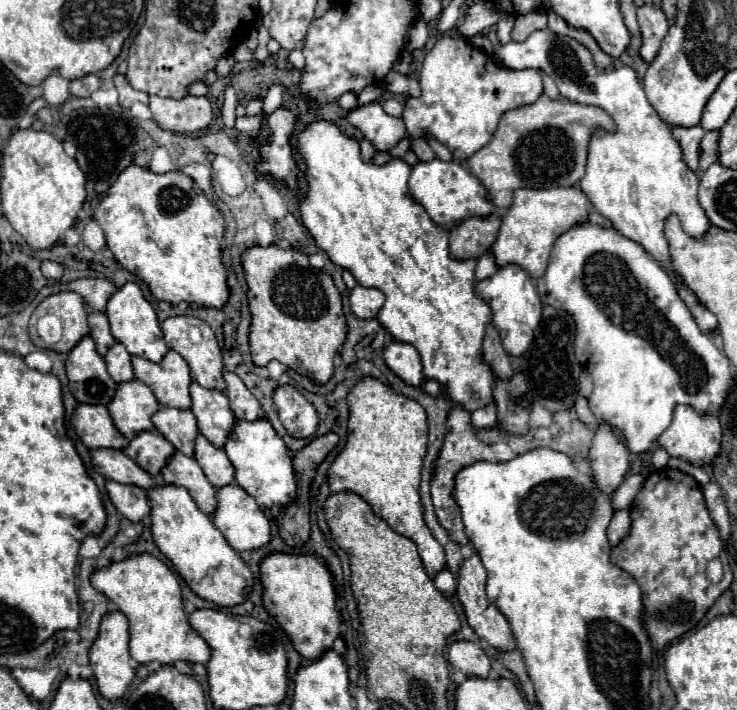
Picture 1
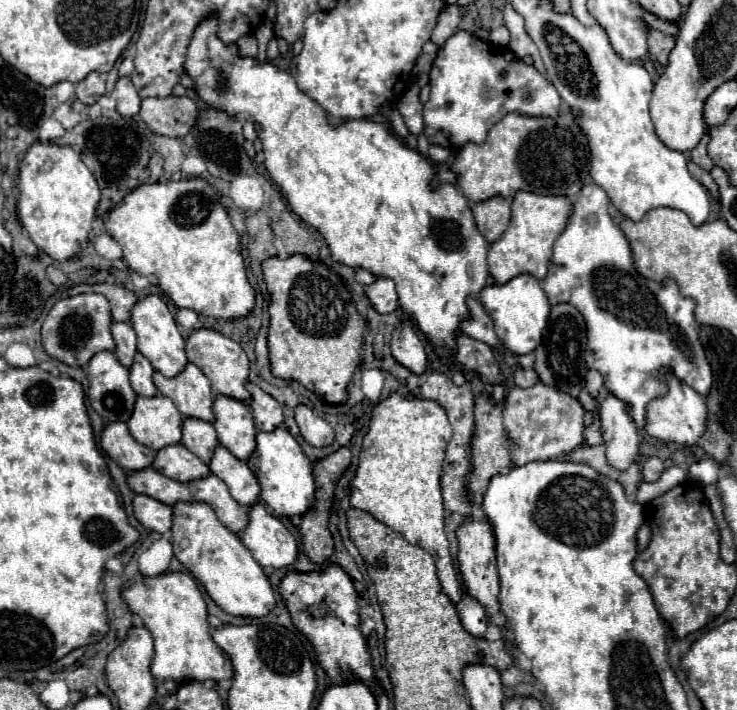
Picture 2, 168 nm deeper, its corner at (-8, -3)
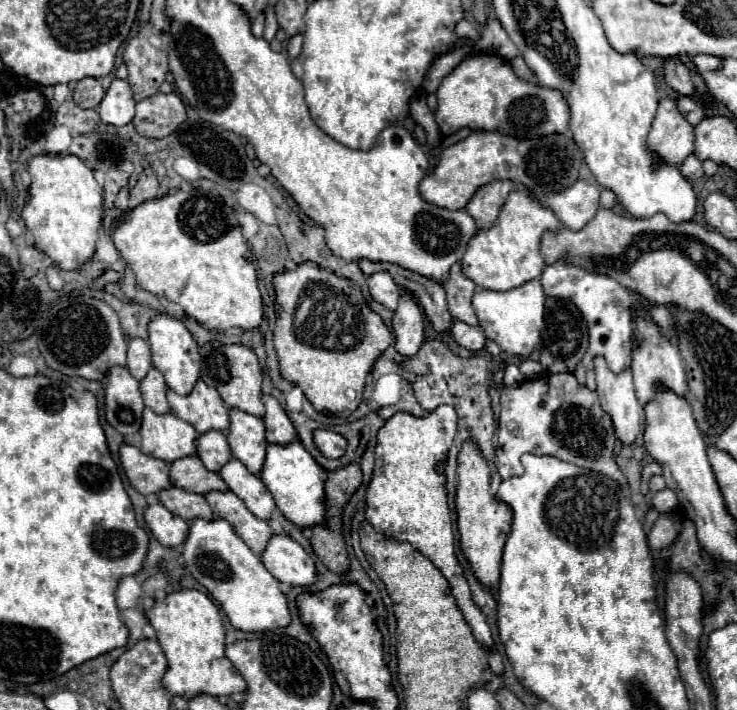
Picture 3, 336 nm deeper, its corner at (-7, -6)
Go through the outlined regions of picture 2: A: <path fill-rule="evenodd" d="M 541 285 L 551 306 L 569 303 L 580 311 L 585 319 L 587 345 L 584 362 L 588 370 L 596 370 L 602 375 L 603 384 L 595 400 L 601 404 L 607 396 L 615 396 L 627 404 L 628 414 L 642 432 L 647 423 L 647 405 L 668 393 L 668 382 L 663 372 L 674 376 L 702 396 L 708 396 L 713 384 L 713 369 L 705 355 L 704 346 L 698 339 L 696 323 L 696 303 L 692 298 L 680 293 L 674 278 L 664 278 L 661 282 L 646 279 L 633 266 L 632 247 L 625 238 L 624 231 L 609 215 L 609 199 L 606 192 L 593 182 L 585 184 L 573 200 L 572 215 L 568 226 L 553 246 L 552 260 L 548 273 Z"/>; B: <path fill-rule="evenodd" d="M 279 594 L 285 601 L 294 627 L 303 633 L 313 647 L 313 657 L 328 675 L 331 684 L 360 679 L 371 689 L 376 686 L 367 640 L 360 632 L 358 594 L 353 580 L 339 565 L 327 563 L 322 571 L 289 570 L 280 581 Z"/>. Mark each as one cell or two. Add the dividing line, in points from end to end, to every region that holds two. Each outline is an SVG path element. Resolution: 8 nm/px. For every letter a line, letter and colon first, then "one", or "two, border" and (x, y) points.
A: one
B: one

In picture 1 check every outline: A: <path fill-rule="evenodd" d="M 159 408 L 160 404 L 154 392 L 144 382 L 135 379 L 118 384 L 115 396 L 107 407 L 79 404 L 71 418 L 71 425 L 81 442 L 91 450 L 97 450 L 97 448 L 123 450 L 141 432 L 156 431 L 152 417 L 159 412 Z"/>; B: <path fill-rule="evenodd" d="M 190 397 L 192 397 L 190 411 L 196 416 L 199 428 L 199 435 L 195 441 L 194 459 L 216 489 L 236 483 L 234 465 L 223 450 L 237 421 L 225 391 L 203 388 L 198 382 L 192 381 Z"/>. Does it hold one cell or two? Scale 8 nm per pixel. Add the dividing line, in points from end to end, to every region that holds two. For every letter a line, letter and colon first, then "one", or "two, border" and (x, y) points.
A: two, border (107, 406), (115, 427), (130, 440)
B: two, border (199, 434), (201, 433), (217, 447), (223, 448)

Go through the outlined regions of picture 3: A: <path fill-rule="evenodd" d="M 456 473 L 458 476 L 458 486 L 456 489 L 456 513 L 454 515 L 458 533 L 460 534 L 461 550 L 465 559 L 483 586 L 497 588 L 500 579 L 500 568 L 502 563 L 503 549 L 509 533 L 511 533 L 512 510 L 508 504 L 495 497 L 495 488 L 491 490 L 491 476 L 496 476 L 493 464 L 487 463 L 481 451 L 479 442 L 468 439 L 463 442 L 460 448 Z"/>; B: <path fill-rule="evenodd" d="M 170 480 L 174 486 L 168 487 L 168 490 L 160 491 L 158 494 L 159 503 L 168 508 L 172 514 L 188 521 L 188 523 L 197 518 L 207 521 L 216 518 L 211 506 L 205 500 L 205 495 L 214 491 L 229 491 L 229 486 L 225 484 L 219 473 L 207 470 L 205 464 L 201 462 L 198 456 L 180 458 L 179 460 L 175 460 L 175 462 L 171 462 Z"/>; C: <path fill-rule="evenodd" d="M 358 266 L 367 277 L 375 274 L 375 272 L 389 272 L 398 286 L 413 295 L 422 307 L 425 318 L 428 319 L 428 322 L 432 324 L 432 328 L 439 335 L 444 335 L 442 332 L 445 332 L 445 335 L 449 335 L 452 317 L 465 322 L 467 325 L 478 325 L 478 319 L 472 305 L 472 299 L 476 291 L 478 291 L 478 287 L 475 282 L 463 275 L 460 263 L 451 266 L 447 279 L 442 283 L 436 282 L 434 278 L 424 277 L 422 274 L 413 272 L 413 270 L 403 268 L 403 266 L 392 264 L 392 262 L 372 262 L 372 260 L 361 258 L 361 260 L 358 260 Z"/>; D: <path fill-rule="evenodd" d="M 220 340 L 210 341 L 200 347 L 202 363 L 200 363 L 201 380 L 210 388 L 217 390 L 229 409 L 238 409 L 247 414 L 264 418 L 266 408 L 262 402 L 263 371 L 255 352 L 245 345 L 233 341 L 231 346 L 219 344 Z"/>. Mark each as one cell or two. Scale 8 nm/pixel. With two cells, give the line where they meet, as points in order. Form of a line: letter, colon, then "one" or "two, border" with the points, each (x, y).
A: one
B: two, border (174, 485), (194, 493), (201, 493), (204, 496)
C: two, border (442, 283), (447, 309), (452, 316)
D: one

